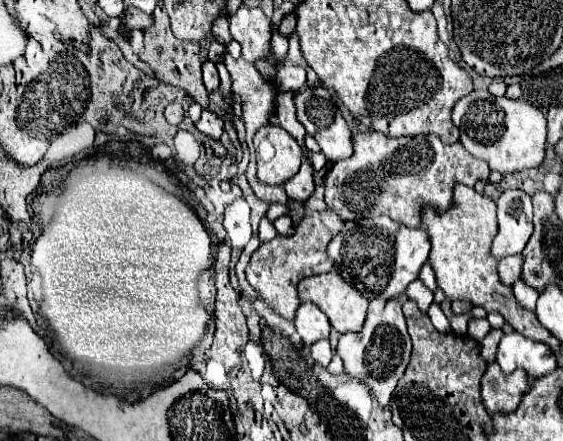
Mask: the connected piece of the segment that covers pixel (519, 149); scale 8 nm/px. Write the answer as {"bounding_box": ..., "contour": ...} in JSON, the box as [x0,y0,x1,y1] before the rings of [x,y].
{"bounding_box":[452,90,546,174],"contour":[[[474,90],[454,106],[452,122],[460,128],[462,146],[472,156],[486,160],[490,170],[512,174],[536,168],[544,160],[546,116],[542,108],[536,108],[526,100],[512,100],[506,96],[496,98],[488,90]]]}

